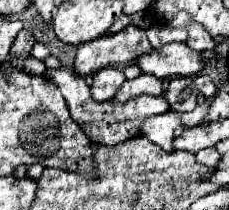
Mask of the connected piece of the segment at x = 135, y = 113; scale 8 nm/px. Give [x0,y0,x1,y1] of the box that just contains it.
[47,69,169,145]

